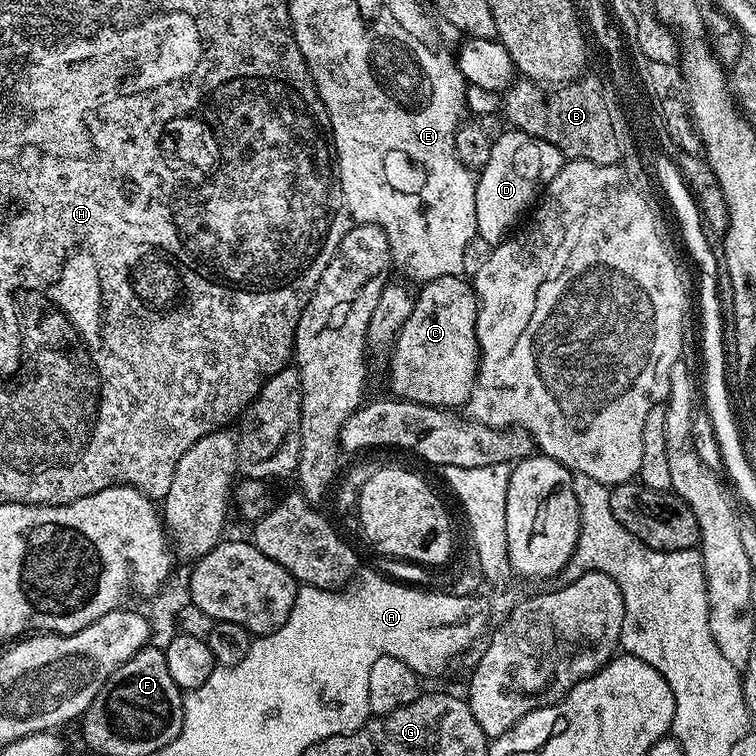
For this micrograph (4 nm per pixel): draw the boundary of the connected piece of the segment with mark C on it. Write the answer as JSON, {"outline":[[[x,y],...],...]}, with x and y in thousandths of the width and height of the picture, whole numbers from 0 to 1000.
{"outline":[[[612,364],[607,365],[586,365],[578,370],[565,372],[560,377],[561,381],[549,393],[545,409],[542,410],[542,421],[537,421],[537,426],[532,431],[532,437],[524,442],[524,454],[517,456],[516,467],[519,472],[513,476],[513,508],[519,512],[517,522],[530,529],[541,529],[549,534],[562,534],[563,537],[574,537],[575,540],[586,540],[589,542],[608,542],[618,536],[619,528],[624,525],[624,511],[630,500],[630,488],[635,485],[635,459],[630,455],[630,410],[632,398],[630,394],[630,382],[623,374],[614,372]]]}

